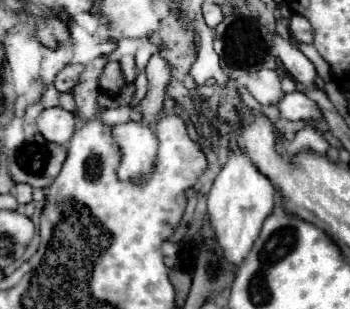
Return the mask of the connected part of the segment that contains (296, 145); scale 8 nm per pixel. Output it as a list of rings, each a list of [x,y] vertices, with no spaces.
[[[305,126],[305,128],[301,128],[301,130],[295,134],[295,138],[285,146],[285,154],[291,156],[291,154],[297,154],[297,152],[301,152],[301,150],[305,150],[305,148],[315,150],[315,152],[319,152],[319,154],[325,154],[327,148],[329,148],[329,142],[325,140],[325,136],[323,136],[321,130],[317,130],[315,126]]]

